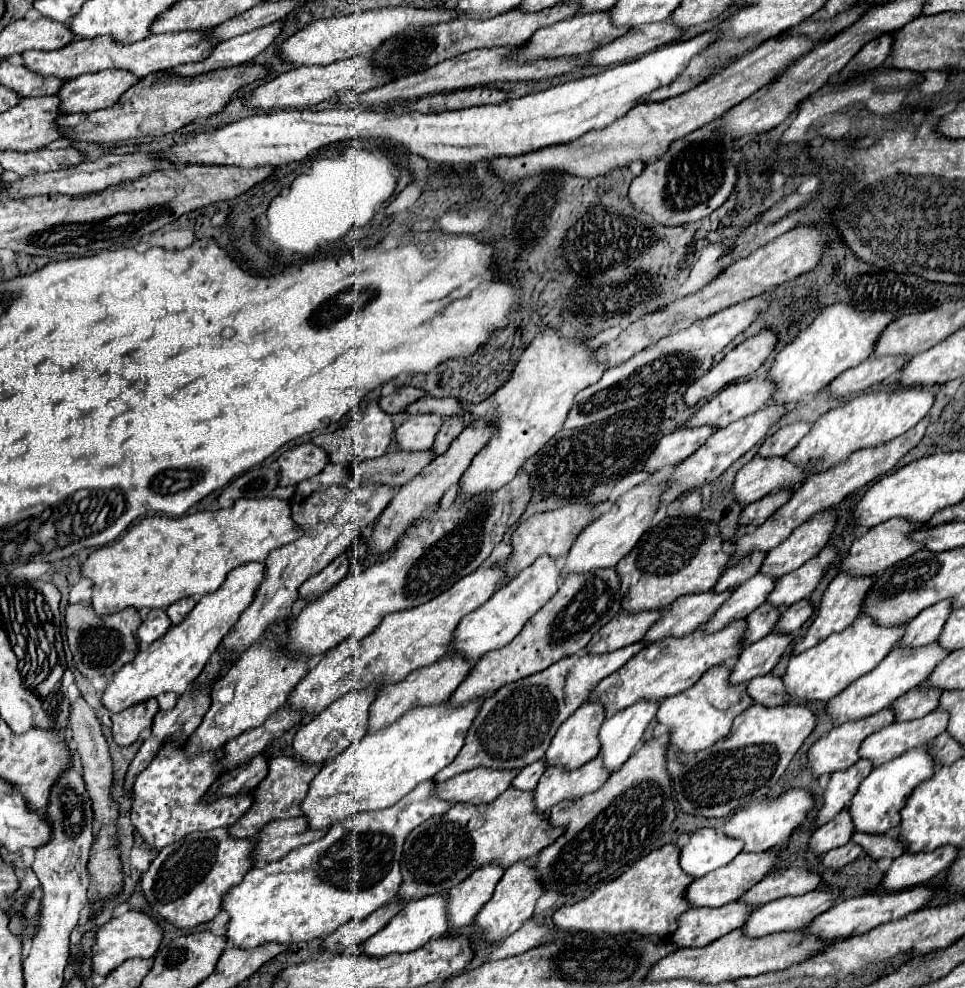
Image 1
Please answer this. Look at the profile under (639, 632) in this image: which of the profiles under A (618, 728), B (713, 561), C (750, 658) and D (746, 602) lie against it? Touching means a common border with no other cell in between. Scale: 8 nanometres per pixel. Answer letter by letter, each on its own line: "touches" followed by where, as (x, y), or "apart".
A: apart
B: touches (641, 610)
C: apart
D: apart

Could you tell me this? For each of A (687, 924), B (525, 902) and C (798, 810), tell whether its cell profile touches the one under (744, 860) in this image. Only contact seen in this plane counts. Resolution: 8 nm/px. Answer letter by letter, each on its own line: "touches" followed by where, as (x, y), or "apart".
A: touches (714, 907)
B: apart
C: touches (756, 851)

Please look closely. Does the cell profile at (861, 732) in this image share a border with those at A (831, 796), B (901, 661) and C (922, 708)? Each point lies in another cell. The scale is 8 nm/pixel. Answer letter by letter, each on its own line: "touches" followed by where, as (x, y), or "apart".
A: touches (846, 768)
B: touches (862, 718)
C: touches (894, 714)

